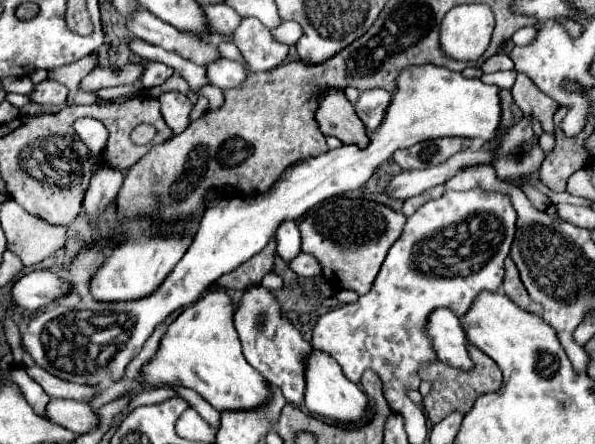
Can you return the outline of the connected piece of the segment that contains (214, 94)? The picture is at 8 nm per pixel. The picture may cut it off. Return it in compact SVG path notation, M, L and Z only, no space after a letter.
M206 85L206 87L198 89L198 95L206 97L206 99L210 101L210 105L214 105L214 107L220 107L220 103L222 103L222 99L224 99L222 89L218 89L218 87L214 87L214 85Z

